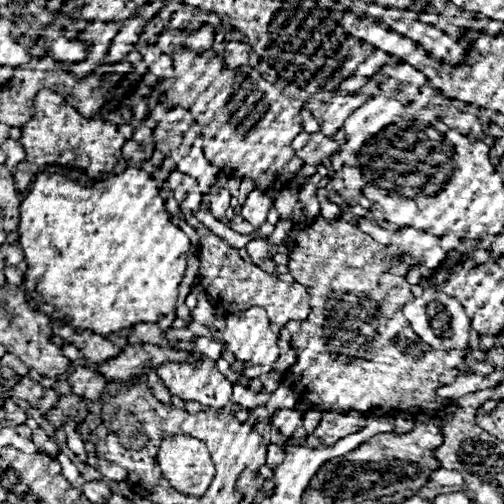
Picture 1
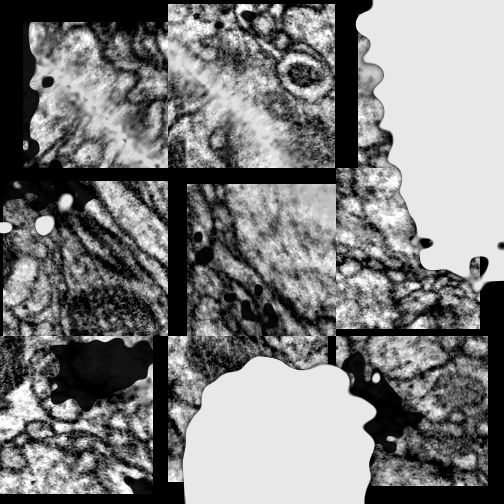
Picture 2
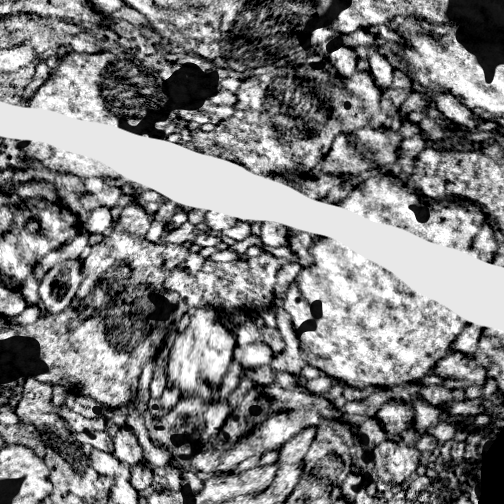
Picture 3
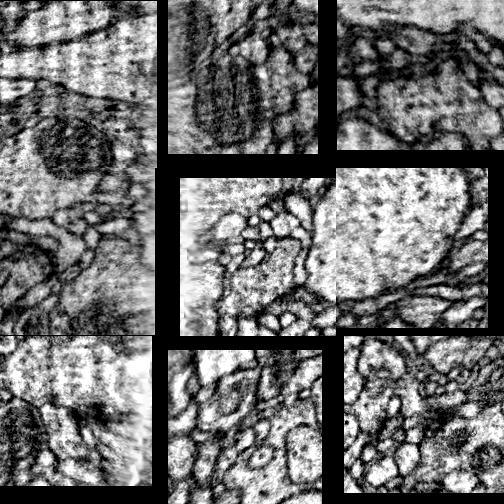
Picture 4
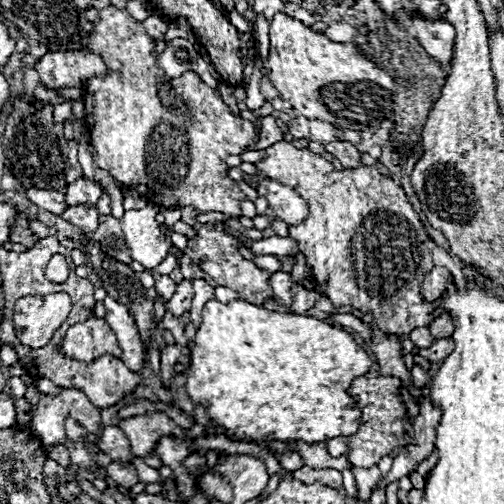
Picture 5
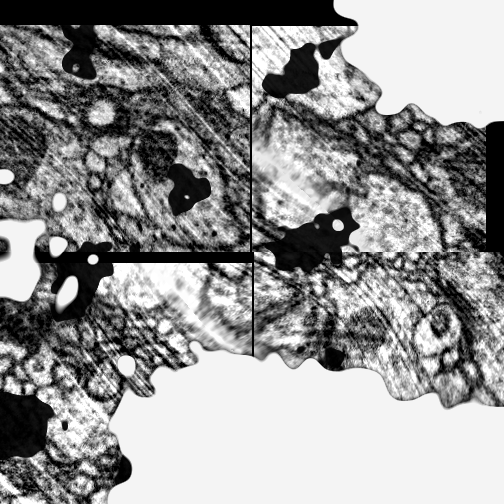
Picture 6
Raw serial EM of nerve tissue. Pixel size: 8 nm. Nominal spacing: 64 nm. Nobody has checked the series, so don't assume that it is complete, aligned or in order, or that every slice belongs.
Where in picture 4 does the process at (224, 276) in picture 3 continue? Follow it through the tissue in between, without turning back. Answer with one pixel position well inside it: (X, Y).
(254, 289)

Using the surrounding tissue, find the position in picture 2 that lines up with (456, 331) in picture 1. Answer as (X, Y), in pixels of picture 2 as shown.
(295, 62)

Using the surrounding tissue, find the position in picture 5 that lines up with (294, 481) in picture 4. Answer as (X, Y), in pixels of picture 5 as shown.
(20, 300)

